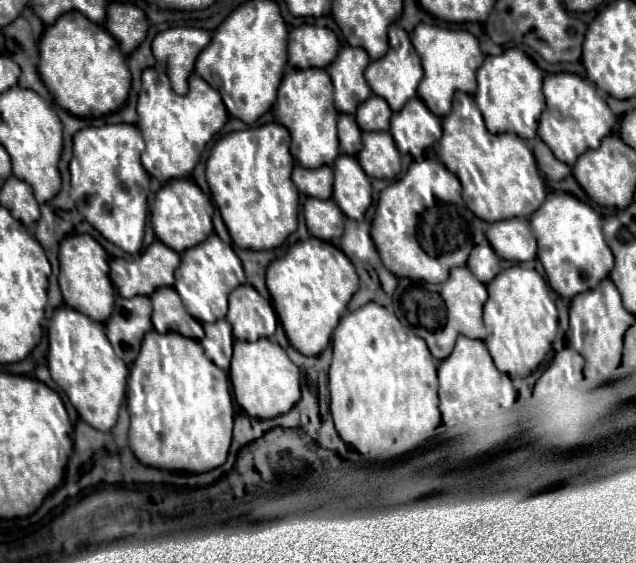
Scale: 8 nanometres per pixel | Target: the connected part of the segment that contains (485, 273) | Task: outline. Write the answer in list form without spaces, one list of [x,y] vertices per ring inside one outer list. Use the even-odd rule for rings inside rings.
[[[487,243],[473,247],[473,251],[469,255],[469,261],[467,261],[467,267],[471,269],[471,273],[481,283],[489,283],[501,271],[499,257],[497,257],[497,253],[493,253],[491,245],[487,245]]]

